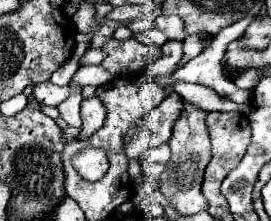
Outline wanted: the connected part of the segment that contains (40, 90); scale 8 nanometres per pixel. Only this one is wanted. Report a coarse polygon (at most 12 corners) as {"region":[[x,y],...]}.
{"region":[[37,84],[33,98],[43,106],[59,106],[69,96],[67,86]]}

